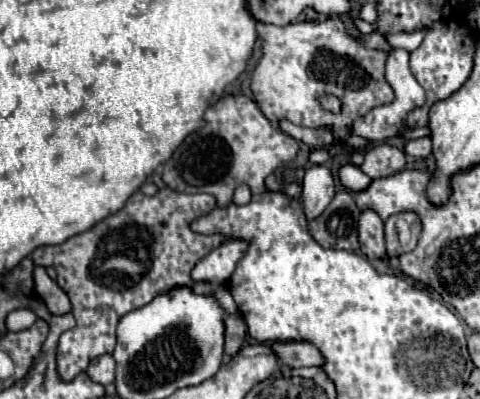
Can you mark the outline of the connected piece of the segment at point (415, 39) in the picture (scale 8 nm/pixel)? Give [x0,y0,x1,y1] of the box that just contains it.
[387,31,427,51]

